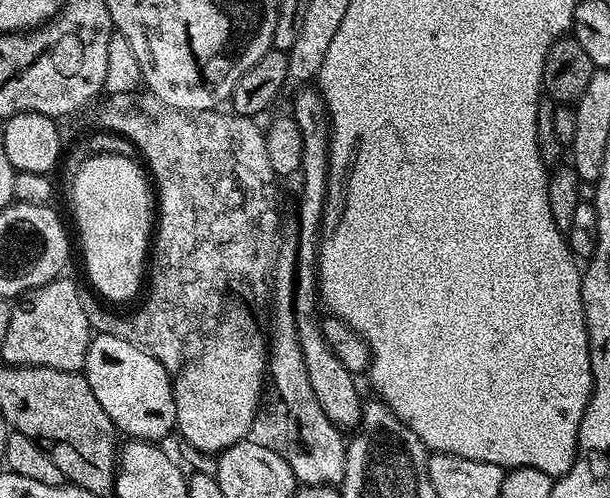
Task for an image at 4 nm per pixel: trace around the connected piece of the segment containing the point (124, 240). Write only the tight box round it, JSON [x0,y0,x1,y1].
[73,154,155,302]

